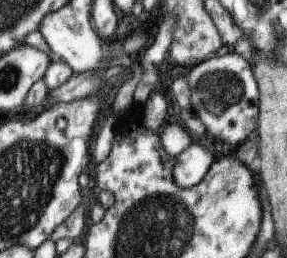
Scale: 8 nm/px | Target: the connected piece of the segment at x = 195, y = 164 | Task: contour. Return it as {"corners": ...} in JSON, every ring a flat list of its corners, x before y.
{"corners":[[191,144,181,155,175,157,175,167,173,167,173,181,189,189,199,185,209,171,215,158,203,145]]}

